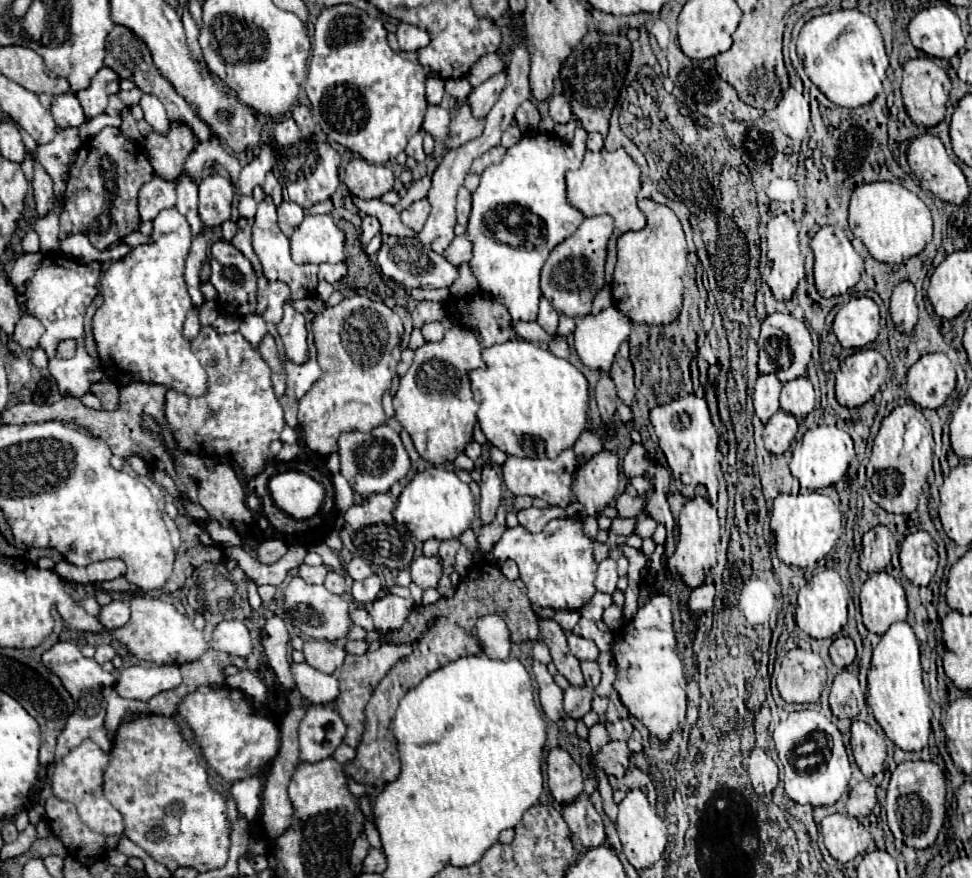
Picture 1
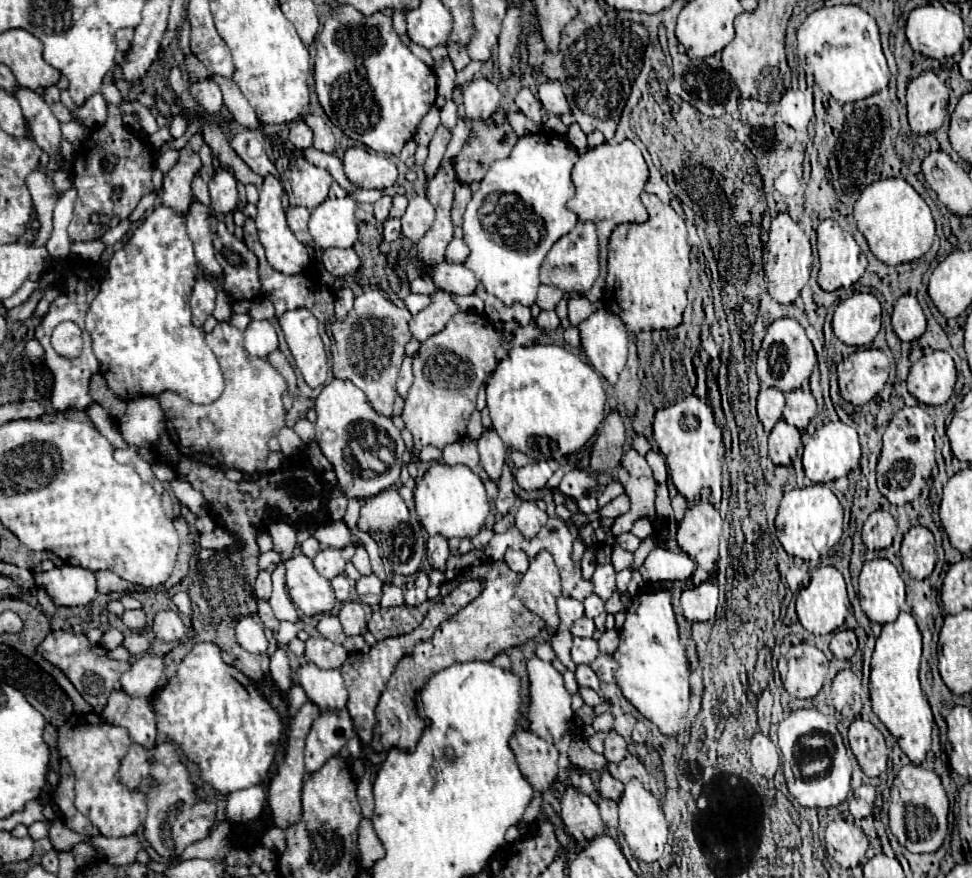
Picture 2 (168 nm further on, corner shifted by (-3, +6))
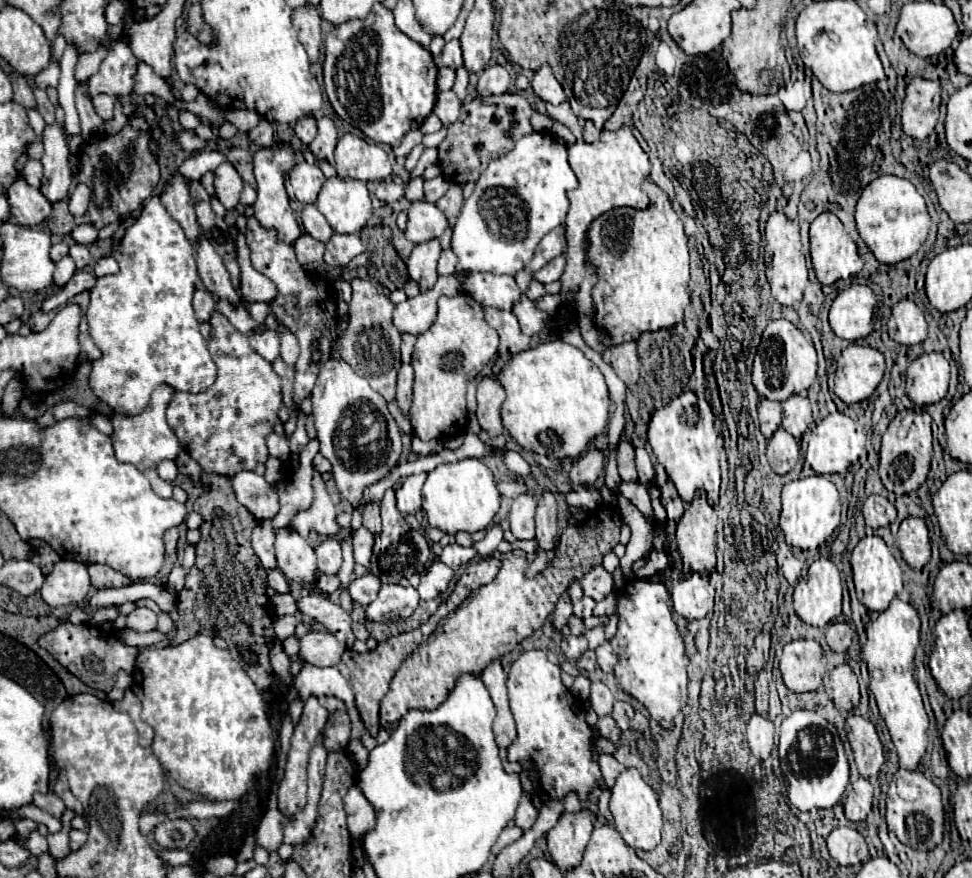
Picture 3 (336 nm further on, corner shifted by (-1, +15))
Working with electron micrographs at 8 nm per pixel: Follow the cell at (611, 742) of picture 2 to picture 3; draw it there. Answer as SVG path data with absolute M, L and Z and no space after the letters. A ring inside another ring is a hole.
M611 715L599 717L599 721L597 721L595 729L597 729L597 733L599 733L601 737L605 737L605 739L609 739L609 741L613 741L613 743L617 743L617 741L619 741L621 729L617 727L617 723L615 723L615 719L613 719Z

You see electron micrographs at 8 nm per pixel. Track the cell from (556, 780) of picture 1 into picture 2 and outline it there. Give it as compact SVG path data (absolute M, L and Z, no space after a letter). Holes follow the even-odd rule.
M567 784L561 792L561 808L565 830L575 840L591 840L605 830L597 804L587 794L573 788L573 784Z

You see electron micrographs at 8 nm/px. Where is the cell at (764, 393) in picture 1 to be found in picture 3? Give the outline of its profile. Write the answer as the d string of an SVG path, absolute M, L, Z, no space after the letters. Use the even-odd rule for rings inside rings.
M761 399L759 401L759 423L761 423L761 433L765 439L771 439L771 435L781 427L781 403Z

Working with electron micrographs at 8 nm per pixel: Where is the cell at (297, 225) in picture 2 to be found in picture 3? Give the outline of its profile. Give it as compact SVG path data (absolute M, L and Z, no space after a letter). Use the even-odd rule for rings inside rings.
M305 205L305 209L301 211L301 221L305 231L315 237L321 243L327 243L333 237L333 229L329 227L329 223L325 221L325 217L317 211L315 205Z

